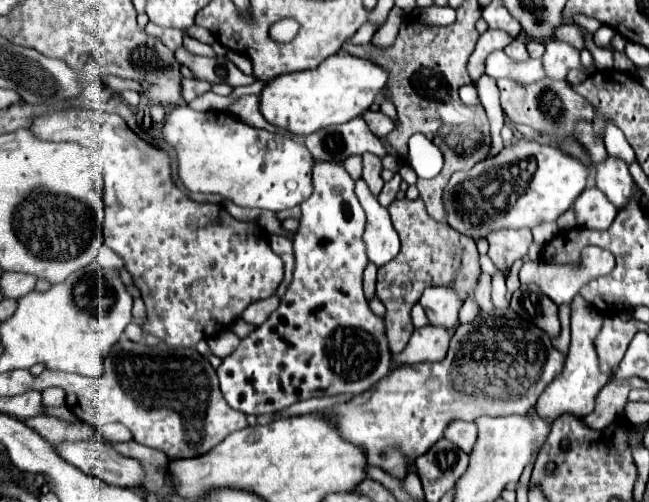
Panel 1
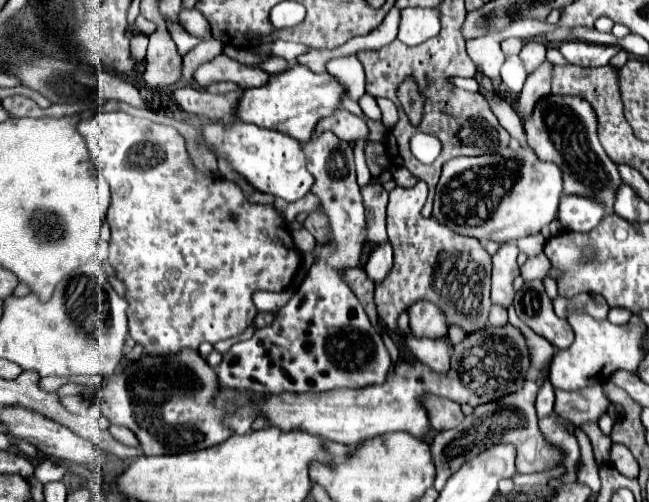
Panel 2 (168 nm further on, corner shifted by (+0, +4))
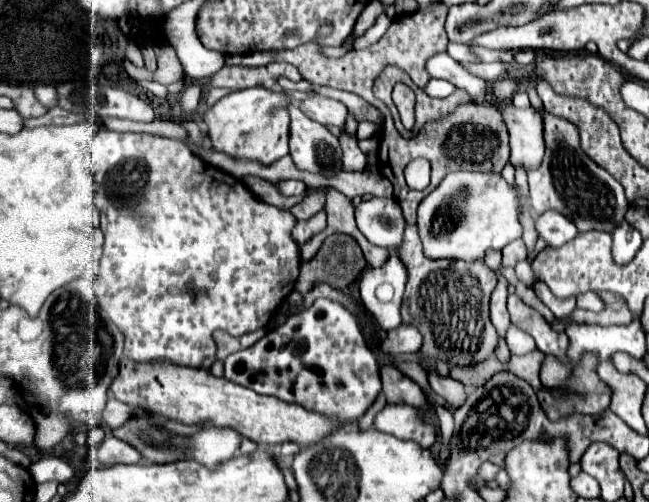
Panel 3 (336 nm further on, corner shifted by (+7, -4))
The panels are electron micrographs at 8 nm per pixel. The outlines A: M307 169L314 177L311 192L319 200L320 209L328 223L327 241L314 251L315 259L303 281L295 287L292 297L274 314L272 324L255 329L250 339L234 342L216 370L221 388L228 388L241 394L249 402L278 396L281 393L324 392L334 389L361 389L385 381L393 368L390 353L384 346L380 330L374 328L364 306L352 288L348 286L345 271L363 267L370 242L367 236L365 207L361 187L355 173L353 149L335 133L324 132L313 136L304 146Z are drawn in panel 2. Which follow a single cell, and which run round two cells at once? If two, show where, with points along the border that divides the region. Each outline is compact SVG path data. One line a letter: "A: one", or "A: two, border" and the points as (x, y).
A: one

